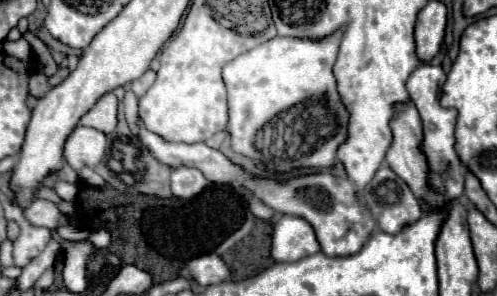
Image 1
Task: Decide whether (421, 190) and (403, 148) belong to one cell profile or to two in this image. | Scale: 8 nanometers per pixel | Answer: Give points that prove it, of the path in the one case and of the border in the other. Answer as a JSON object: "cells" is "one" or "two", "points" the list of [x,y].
{"cells":"one","points":[[419,181]]}

